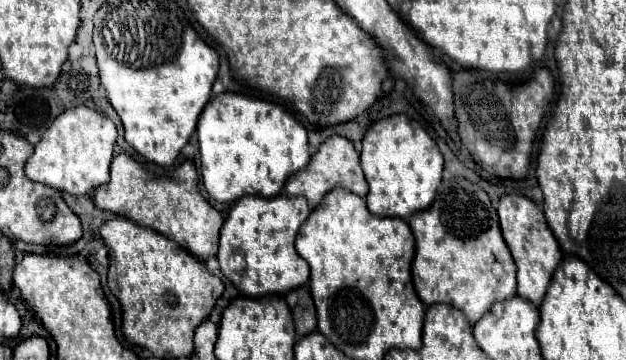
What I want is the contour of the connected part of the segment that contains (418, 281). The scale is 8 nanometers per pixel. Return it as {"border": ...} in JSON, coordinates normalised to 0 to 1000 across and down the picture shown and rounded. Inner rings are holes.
{"border":[[[736,489],[711,500],[692,572],[660,594],[653,628],[663,656],[657,761],[666,822],[679,850],[724,850],[759,906],[791,839],[813,833],[826,817],[823,728],[800,656],[794,583],[765,517]]]}

